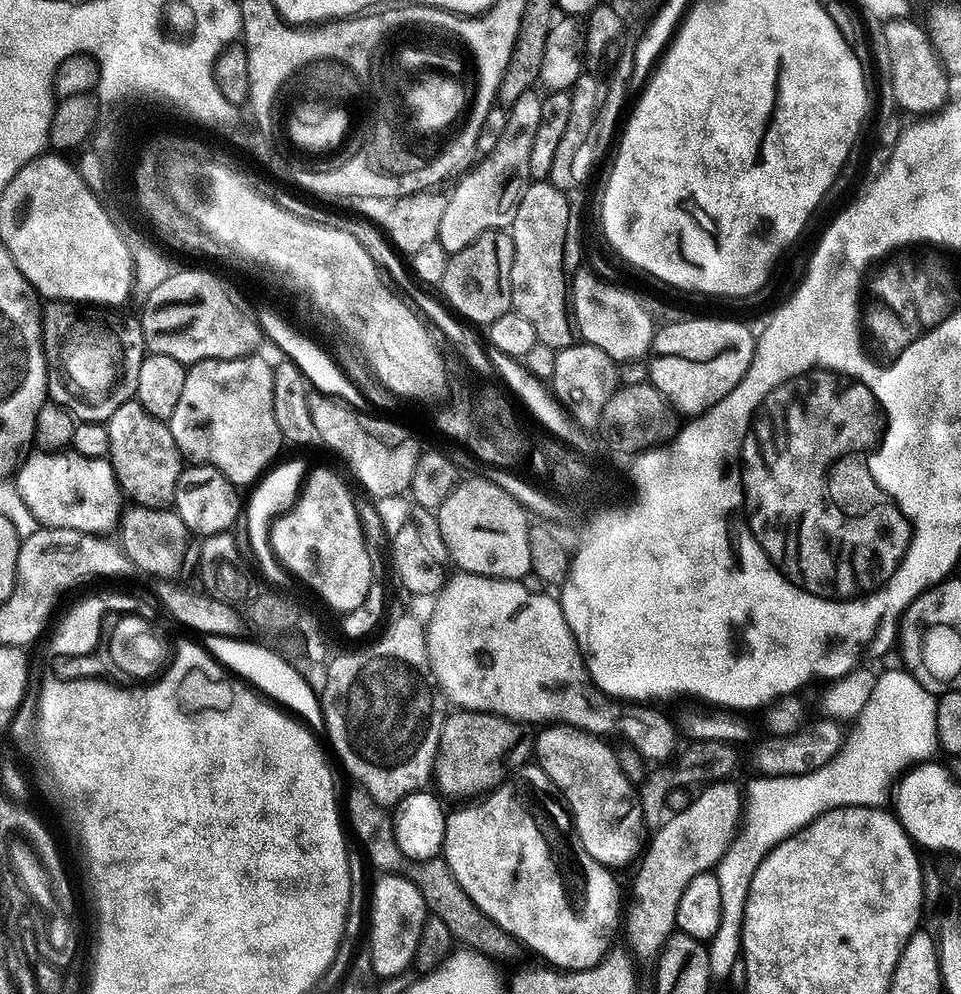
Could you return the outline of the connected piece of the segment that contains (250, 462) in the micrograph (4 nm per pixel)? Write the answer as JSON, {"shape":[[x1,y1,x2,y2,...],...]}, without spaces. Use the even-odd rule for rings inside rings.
{"shape":[[260,354,237,360,199,360,188,368,178,406,166,423,189,461,214,466,237,486,255,485,268,471,282,449,278,422,274,422,272,369]]}

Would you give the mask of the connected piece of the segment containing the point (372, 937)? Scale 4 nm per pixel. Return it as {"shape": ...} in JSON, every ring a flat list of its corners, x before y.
{"shape":[[384,874,380,881,370,888,370,903,366,908,366,950,373,960,373,970,377,977,385,978,402,974,413,967,412,959,418,947,424,921,430,913,424,904,418,886,404,876]]}

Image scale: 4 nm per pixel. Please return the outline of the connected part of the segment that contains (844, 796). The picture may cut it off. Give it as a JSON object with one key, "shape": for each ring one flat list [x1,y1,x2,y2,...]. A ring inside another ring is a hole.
{"shape":[[907,670,900,672,880,672,874,682,874,690,866,701,861,712,854,719,852,732,844,737,844,744,818,770,801,776,766,776,757,775,757,780,746,784,744,798,744,814,740,822,740,830,730,842,726,854,716,864,714,869,718,878,718,887,722,897,722,922,718,930,728,930,728,934,740,934,744,911,746,910,746,898,750,894,750,882,754,878,754,870,774,850,774,846,781,844,786,838,790,838,798,830,802,830,812,820,817,820,824,812,835,808,875,808,883,805,884,795,889,795,890,785,894,778,899,777,909,766,917,762,929,759,932,751,937,751,935,732,935,710,937,697,918,683,912,673]]}

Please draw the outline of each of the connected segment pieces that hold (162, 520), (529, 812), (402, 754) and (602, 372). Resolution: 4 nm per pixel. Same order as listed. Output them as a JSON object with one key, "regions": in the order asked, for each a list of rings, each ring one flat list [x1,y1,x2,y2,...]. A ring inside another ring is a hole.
{"regions":[[[125,507,118,523,119,532,118,543,137,569,152,576,164,576,160,578,176,578,180,568,185,567,184,555,190,551,190,533,175,510]],[[529,762,525,768,520,768,511,773,503,782,491,789,483,798,475,802,468,802,465,808,456,808,446,815,446,834,444,835,444,847,442,849,442,859,450,866,458,886,466,890,466,894,474,902,474,906,482,914,493,920,499,928,506,930,521,945,524,944,532,952,537,952,541,956,541,961,555,966,560,970,575,970,578,968,593,968,598,961,608,952,613,943,612,931,616,928,616,922,621,921,622,906,620,908,620,896,616,890,616,880,611,871,599,864,582,846,582,842,576,833,576,825,572,822,572,814,568,811,561,795,552,784,552,780,535,763]],[[400,616,369,648,360,648,357,652,348,652,345,656,336,654,332,663,329,665,331,671,327,671,327,683,324,688,319,689,320,713,324,715,324,731,327,743,331,751,338,759,344,763,344,768,353,776,355,783,361,788,365,788,378,803,385,806,395,806,402,798,406,798,412,792,419,792,429,787,430,781,434,776,436,767,436,751,438,742,442,734,442,726,446,715,446,697,440,691,432,673,432,667,428,661,428,629,423,619,419,620,416,616]],[[573,342,570,347,557,351,550,392,580,429,601,427,602,410,616,393,619,384,620,370,617,361,612,360,606,350,598,350,598,346,593,344]]]}

